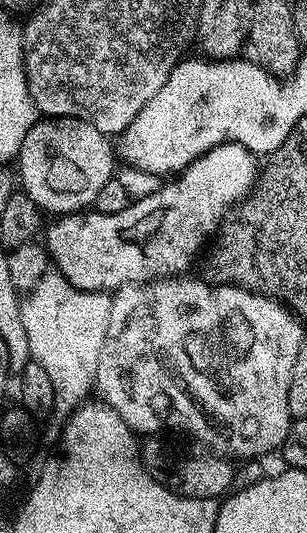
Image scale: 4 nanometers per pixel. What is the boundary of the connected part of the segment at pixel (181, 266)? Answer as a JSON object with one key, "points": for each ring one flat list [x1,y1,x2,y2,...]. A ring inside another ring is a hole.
{"points":[[222,143,202,155,194,163,188,164,171,183,163,182,156,193,143,199,130,201,120,213,100,213,91,210,89,213,63,214,55,218,54,224,44,231,44,246,49,258,59,274,65,276,75,288,81,291,100,291,113,293,128,283,148,283,156,279,178,277,190,267,190,262,198,255,198,250,207,246,222,216,235,203,250,194,250,188,256,182,255,156,249,149,240,144]]}

